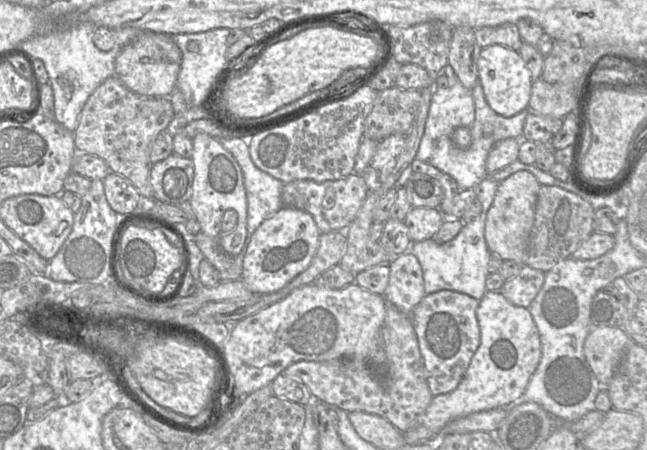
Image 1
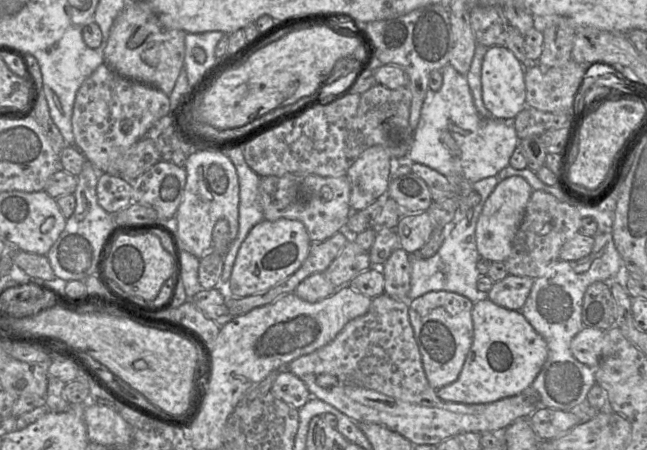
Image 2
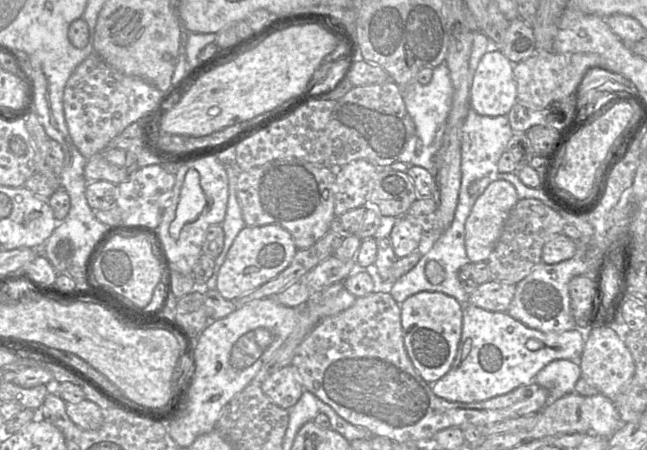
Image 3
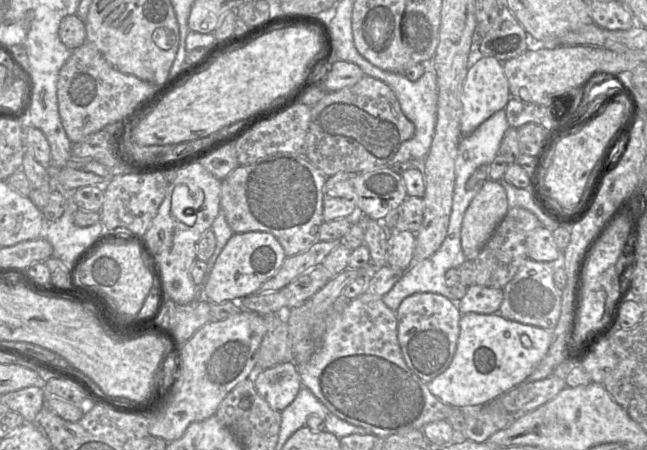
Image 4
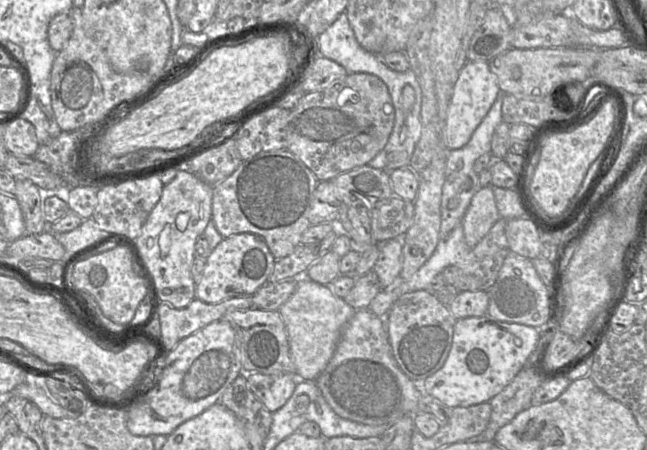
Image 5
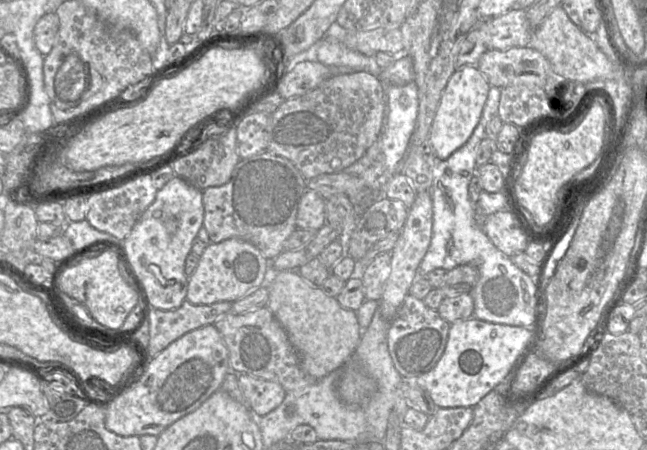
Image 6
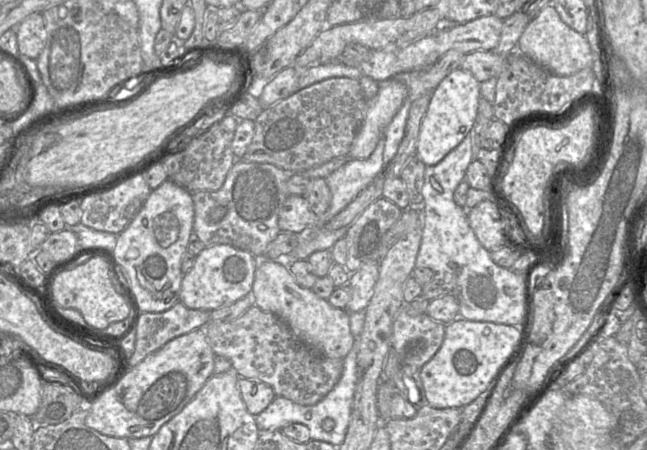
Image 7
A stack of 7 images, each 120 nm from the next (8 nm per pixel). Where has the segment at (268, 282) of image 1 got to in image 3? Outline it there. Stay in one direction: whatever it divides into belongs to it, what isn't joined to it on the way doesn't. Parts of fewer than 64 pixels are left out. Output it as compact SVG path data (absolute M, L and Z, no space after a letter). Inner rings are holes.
M278 225L245 226L235 238L220 267L216 290L223 298L236 300L277 277L289 266L297 250L291 234Z

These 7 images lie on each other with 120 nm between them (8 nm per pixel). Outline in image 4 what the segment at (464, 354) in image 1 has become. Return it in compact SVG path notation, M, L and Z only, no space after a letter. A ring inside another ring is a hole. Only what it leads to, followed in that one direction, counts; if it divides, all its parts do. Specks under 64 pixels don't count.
M417 292L406 297L395 313L403 358L407 366L428 383L446 370L454 356L462 313L453 301L434 292Z

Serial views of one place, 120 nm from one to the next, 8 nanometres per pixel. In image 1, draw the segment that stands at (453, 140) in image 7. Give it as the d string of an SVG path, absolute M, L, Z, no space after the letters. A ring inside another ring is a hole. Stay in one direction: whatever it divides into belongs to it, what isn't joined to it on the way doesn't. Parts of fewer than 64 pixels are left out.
M499 44L488 46L481 50L477 67L486 101L497 114L511 117L528 108L533 81L517 51Z

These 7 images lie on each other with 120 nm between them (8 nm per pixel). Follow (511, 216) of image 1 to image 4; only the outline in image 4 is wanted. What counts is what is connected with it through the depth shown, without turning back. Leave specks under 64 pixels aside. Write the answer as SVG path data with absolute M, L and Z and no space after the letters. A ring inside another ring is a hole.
M486 180L462 221L461 246L467 260L477 257L509 209L504 187L496 180Z

